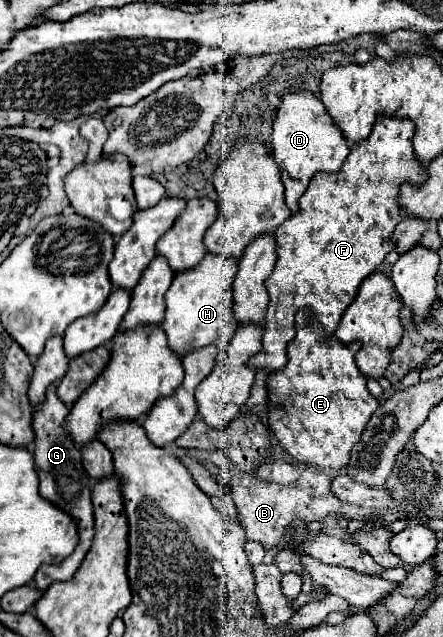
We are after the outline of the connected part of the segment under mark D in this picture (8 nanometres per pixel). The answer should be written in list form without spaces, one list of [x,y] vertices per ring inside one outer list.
[[[290,90],[282,96],[270,142],[274,148],[274,160],[282,172],[282,182],[286,188],[286,206],[290,208],[290,212],[298,210],[298,200],[306,192],[312,176],[320,170],[340,170],[342,162],[350,152],[348,142],[340,134],[340,128],[332,122],[332,116],[320,102],[320,96],[310,90]]]

